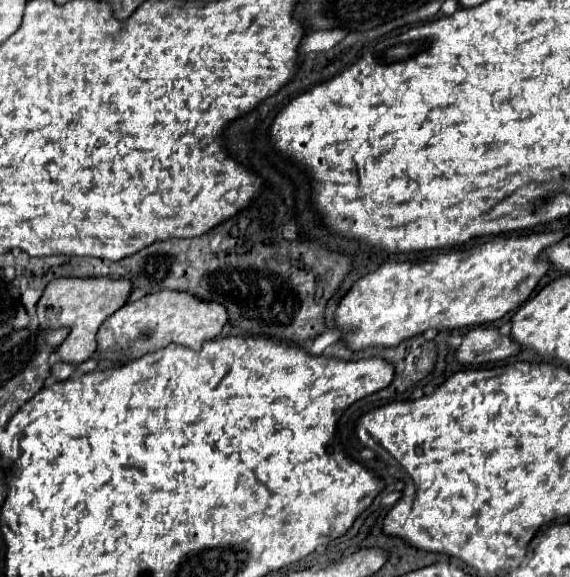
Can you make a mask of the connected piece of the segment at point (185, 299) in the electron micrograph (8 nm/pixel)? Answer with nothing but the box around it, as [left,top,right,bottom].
[99,291,227,363]

